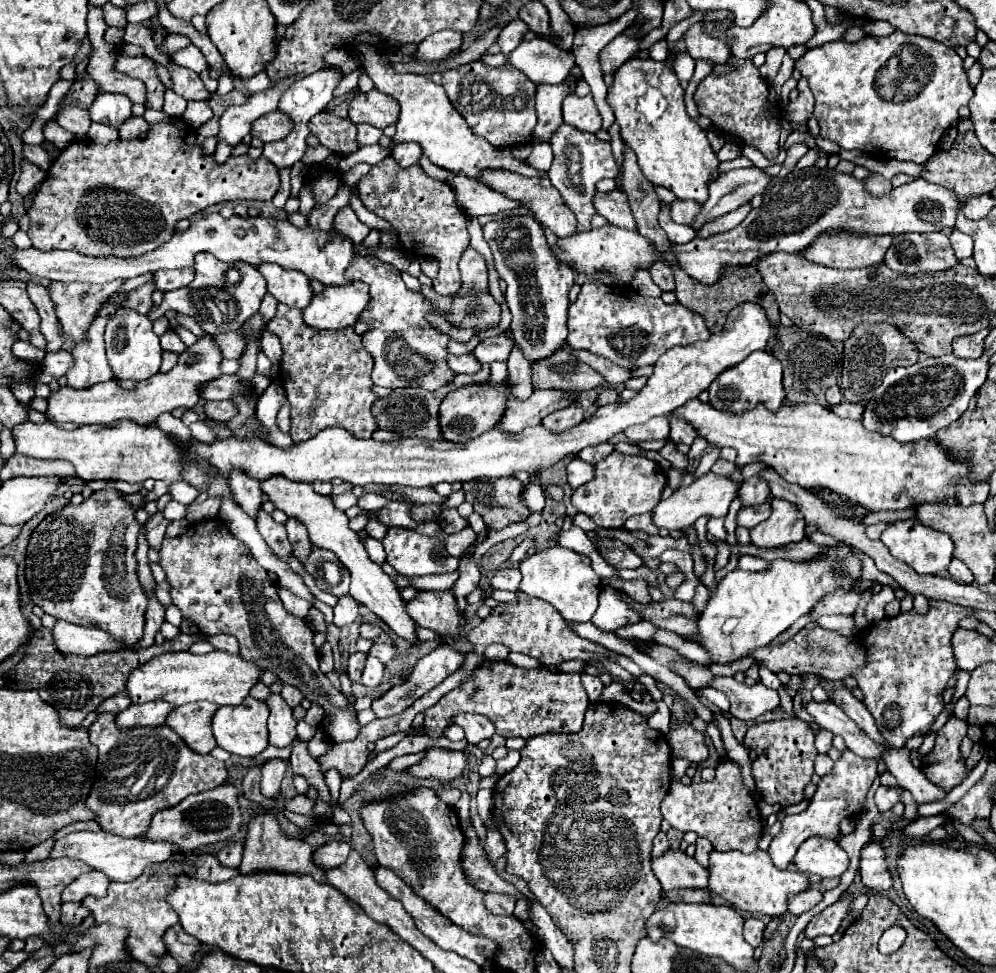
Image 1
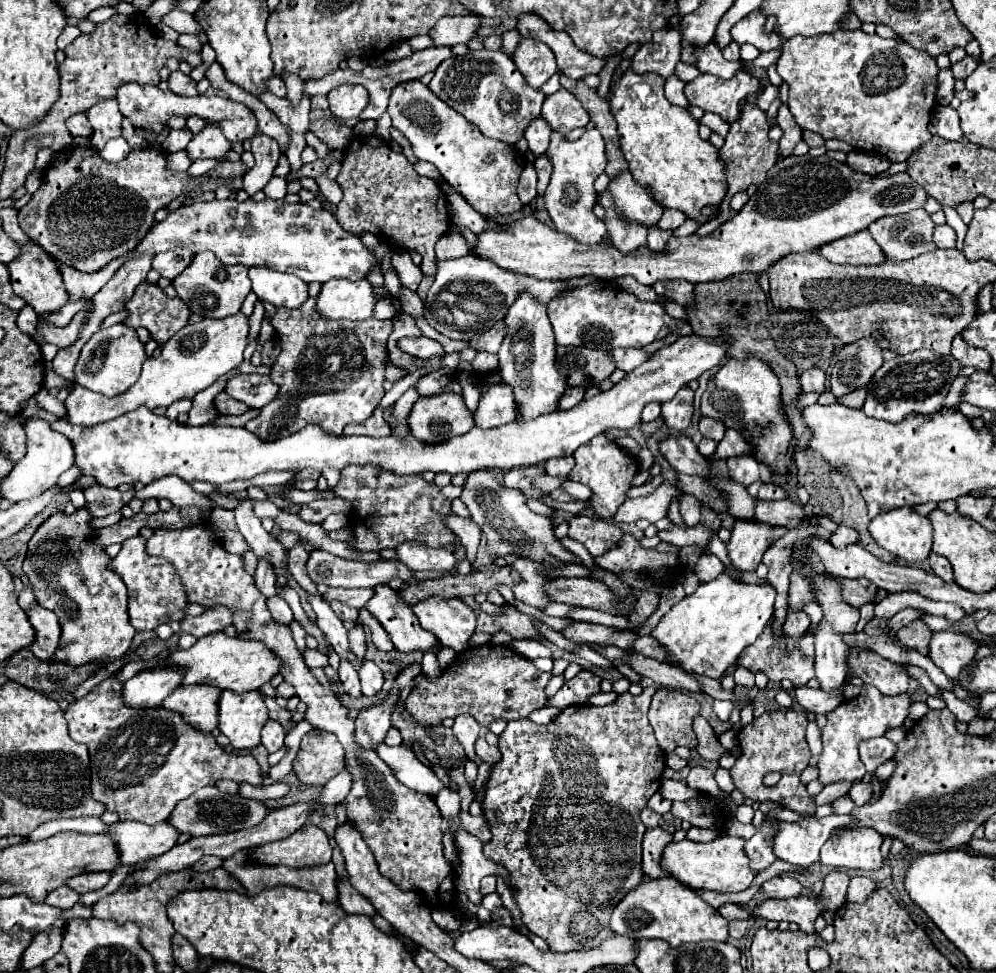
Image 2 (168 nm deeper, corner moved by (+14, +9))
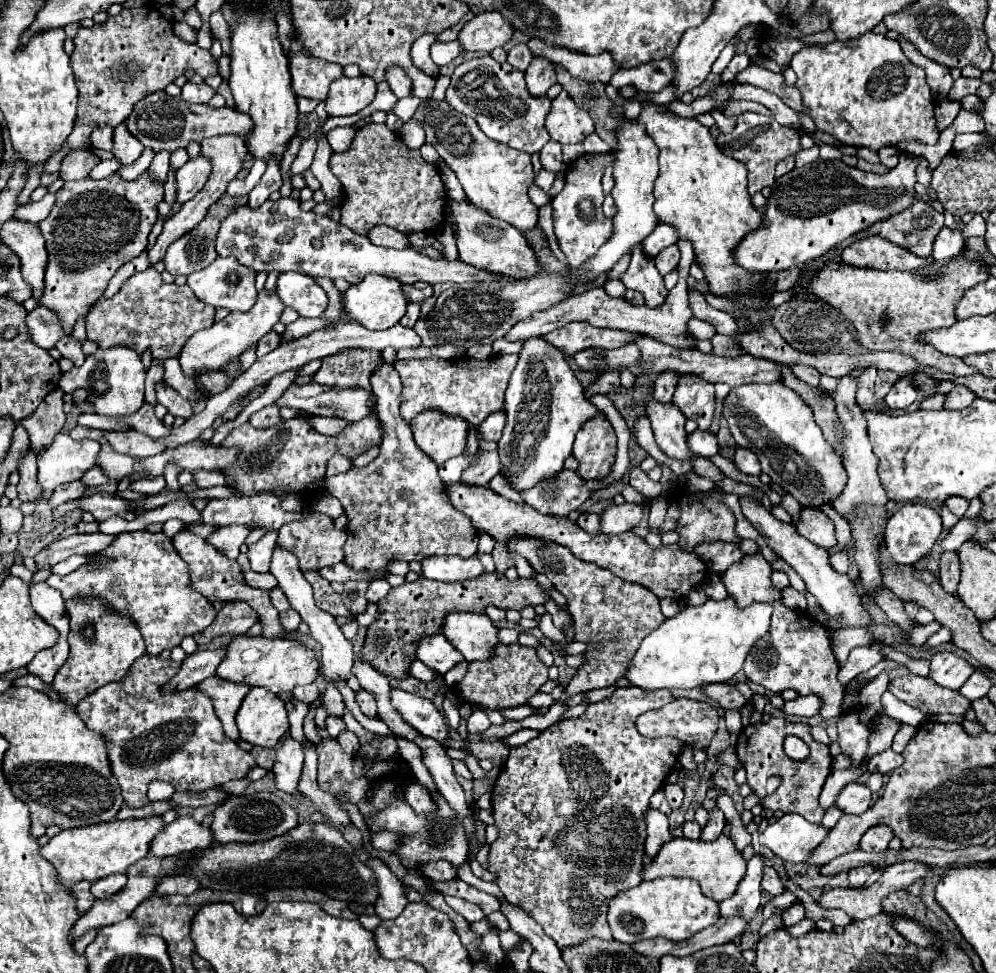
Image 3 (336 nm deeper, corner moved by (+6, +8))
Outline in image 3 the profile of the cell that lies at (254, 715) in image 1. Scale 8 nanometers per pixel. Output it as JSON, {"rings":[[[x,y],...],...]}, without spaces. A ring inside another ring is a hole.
{"rings":[[[252,688],[236,714],[240,738],[252,746],[270,748],[288,732],[288,712],[284,702],[262,688]]]}

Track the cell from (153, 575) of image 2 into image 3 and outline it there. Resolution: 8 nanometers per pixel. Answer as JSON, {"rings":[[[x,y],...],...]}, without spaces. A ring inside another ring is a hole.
{"rings":[[[122,532],[96,560],[80,566],[68,576],[52,574],[46,580],[48,586],[62,592],[64,600],[74,596],[100,596],[120,614],[130,616],[146,642],[146,650],[158,656],[164,648],[172,650],[184,636],[202,632],[212,624],[214,606],[194,588],[190,588],[190,572],[184,560],[172,546],[172,540],[164,534],[152,532]]]}

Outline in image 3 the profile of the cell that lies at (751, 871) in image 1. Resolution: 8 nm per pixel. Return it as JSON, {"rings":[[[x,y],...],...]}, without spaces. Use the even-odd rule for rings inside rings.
{"rings":[[[722,834],[714,842],[702,842],[702,840],[688,840],[688,838],[674,838],[662,846],[658,856],[644,868],[642,878],[644,880],[654,880],[662,876],[678,876],[678,878],[692,878],[700,884],[702,892],[716,900],[722,902],[730,896],[734,896],[742,876],[746,874],[746,858],[742,856],[740,850],[736,850],[732,838]]]}

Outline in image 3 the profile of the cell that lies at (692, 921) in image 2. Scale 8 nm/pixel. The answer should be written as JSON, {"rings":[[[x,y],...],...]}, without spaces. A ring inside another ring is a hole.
{"rings":[[[656,878],[644,880],[636,888],[630,888],[610,902],[608,924],[618,942],[638,942],[662,936],[672,942],[682,942],[696,932],[716,924],[720,918],[718,902],[702,894],[698,884],[690,878]]]}

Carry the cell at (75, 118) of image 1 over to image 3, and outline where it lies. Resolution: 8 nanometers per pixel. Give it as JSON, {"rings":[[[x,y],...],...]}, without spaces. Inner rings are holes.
{"rings":[[[94,128],[94,132],[90,134],[90,144],[94,148],[110,150],[112,148],[112,128]]]}

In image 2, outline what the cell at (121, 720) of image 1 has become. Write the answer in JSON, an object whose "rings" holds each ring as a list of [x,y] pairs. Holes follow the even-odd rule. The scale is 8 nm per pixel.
{"rings":[[[174,663],[142,671],[124,683],[124,703],[138,709],[160,707],[162,701],[182,685],[182,675],[182,667]]]}

